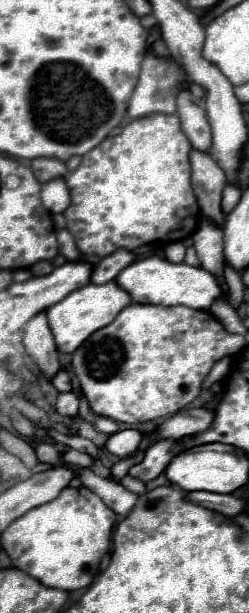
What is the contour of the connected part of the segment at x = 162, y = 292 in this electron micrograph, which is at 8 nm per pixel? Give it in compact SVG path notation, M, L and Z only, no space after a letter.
M149 256L129 264L119 272L115 282L131 296L133 304L161 304L161 306L183 304L195 310L209 310L217 298L227 298L225 294L221 294L221 288L217 286L213 274L209 274L205 268L195 268L185 262L173 264L159 256Z

